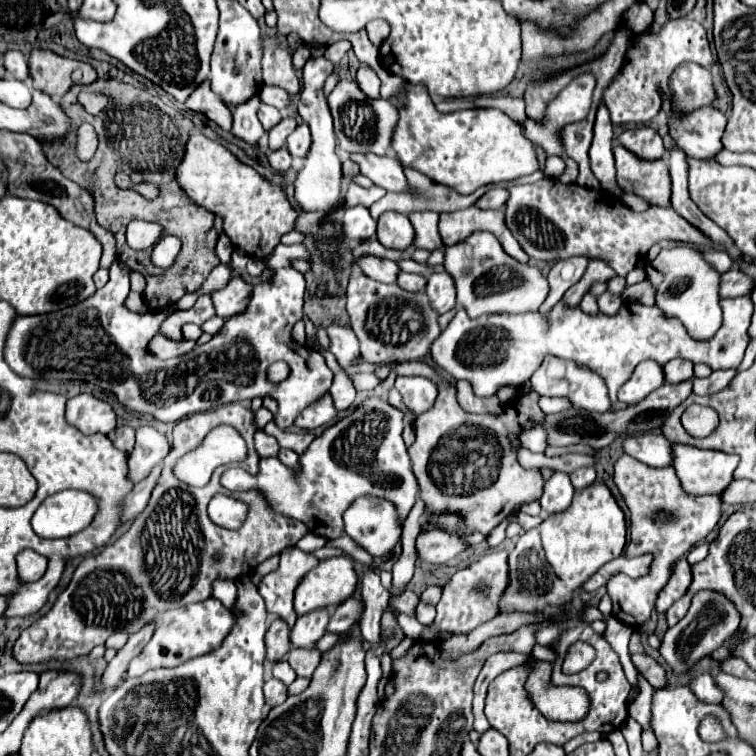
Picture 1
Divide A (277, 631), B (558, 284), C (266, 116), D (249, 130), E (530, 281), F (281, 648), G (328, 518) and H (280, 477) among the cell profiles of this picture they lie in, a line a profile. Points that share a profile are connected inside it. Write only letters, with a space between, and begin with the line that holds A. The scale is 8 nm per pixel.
A F
B
C
D
E
G H

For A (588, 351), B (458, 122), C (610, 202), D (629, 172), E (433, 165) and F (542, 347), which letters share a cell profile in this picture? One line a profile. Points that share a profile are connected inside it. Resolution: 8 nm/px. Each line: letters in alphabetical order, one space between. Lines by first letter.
A F
B E
C
D

